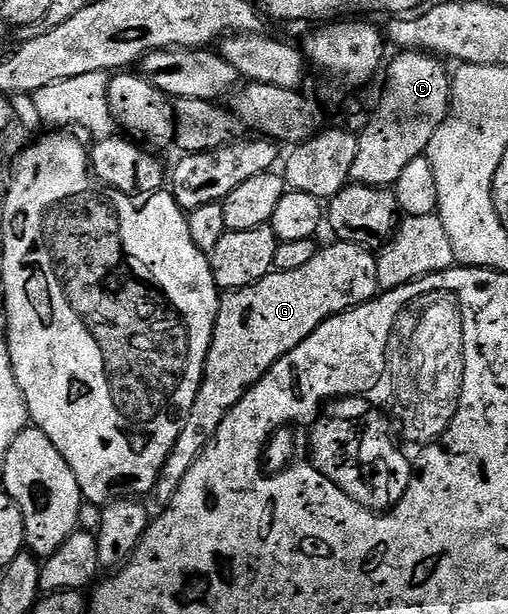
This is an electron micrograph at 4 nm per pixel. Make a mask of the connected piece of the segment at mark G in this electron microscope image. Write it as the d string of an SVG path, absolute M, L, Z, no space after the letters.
M334 241L331 247L319 249L312 261L300 269L273 270L260 282L229 292L218 304L206 369L202 373L202 383L198 385L196 401L181 424L173 449L173 462L185 464L188 457L205 447L221 425L222 418L272 364L296 349L296 345L303 343L325 319L359 307L379 291L375 252L358 243Z

